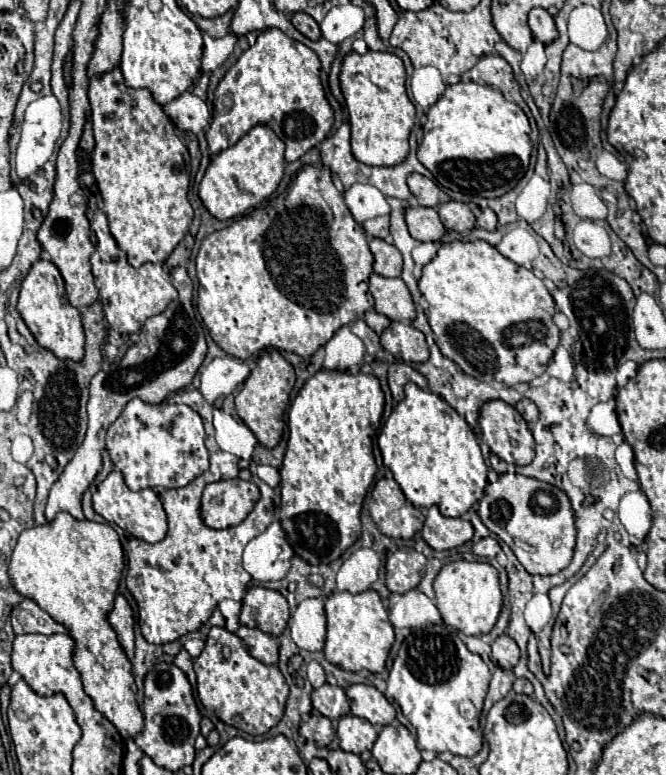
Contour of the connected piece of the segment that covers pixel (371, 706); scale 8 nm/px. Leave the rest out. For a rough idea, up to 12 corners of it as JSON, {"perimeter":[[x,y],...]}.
{"perimeter":[[375,686],[345,692],[355,716],[379,728],[395,720],[395,708]]}

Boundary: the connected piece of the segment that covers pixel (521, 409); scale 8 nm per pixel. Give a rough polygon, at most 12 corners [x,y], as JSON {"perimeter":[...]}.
{"perimeter":[[519,400],[515,404],[517,412],[527,424],[539,418],[535,402]]}

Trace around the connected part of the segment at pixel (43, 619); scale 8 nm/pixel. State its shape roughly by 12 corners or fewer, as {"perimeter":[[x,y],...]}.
{"perimeter":[[33,600],[11,612],[15,634],[65,634]]}

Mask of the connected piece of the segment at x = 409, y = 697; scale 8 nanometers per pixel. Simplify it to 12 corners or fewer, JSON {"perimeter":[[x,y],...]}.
{"perimeter":[[445,624],[403,640],[385,696],[419,750],[475,756],[489,666]]}

